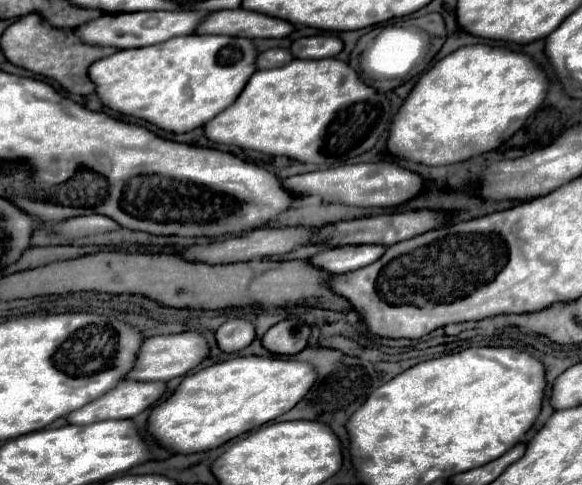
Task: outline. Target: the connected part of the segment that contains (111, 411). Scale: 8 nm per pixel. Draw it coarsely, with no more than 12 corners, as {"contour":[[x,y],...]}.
{"contour":[[120,382],[68,416],[70,424],[134,418],[166,392],[164,382]]}

